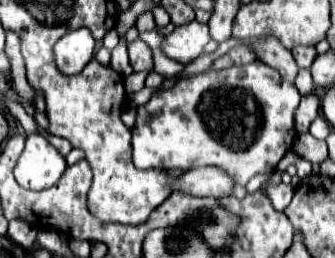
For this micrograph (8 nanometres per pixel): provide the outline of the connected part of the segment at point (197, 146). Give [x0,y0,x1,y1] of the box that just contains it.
[133,60,299,186]

